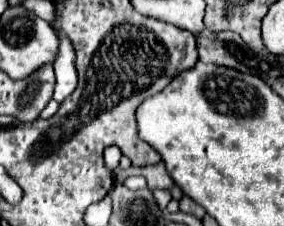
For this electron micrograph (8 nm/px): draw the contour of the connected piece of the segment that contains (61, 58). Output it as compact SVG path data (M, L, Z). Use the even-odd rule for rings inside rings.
M53 20L53 30L59 38L59 50L57 50L57 56L55 56L55 76L57 76L57 84L55 84L55 94L53 98L57 102L65 100L77 86L77 70L75 70L75 50L71 46L71 40L67 38L67 34L55 26L55 20Z

